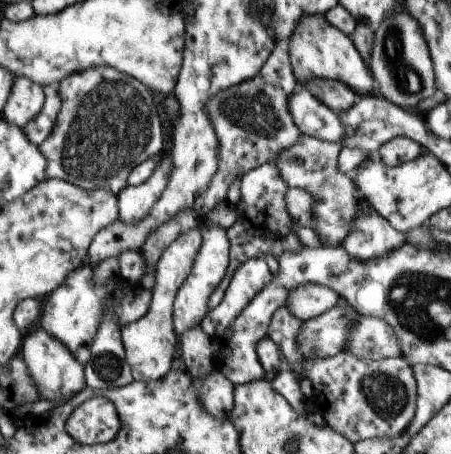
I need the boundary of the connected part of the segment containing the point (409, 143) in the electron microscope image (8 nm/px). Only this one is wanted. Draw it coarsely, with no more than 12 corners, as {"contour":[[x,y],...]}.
{"contour":[[394,137],[374,156],[395,167],[418,158],[423,148],[411,138]]}

